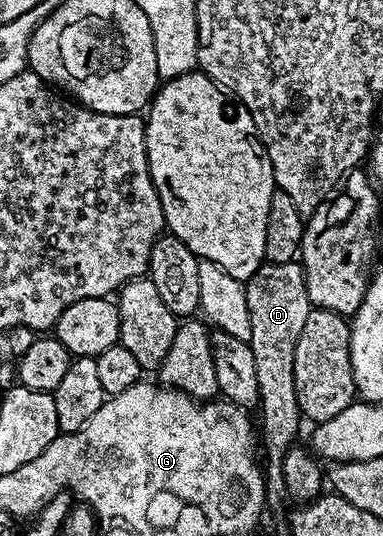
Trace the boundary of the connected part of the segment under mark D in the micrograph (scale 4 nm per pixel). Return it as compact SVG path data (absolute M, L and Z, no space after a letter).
M298 261L277 264L267 262L259 267L259 271L245 284L247 287L247 303L249 304L249 320L253 324L251 333L251 347L253 348L253 361L257 364L257 388L259 389L259 422L263 425L261 430L261 446L267 449L267 458L271 464L282 463L287 451L296 445L299 434L301 415L297 404L297 384L293 376L293 360L297 352L297 340L301 336L301 328L305 319L309 317L312 304L305 288L305 276L302 265Z

